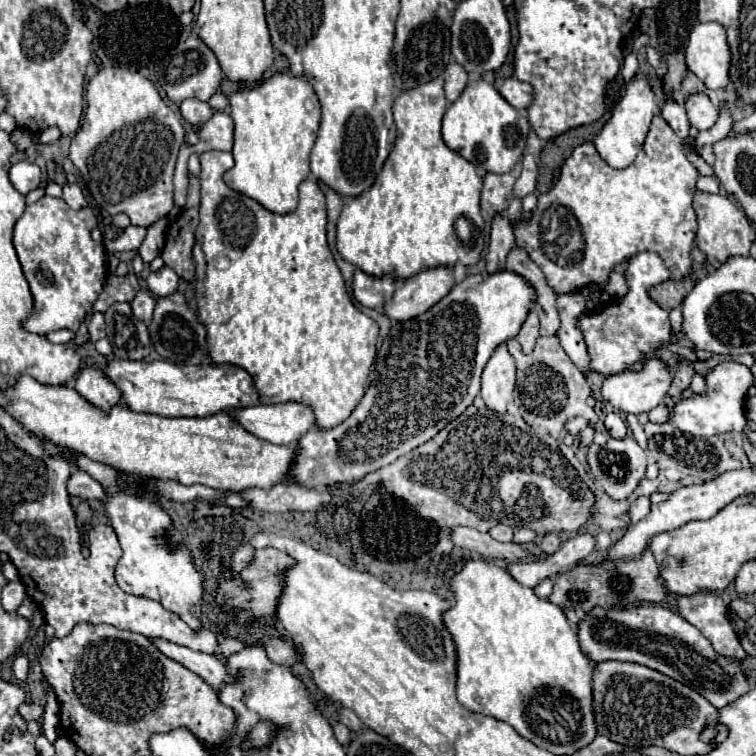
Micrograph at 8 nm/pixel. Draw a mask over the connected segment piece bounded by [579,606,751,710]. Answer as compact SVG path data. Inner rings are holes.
M639 606L623 610L595 608L579 624L579 642L583 654L595 662L619 660L649 666L693 688L717 710L751 690L749 678L739 660L717 654L711 642L693 624L663 606Z

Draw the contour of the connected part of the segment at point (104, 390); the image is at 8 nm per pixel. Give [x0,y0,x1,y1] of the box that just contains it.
[75,368,121,412]

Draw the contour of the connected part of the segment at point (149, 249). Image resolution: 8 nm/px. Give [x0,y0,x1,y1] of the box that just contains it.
[139,218,168,264]

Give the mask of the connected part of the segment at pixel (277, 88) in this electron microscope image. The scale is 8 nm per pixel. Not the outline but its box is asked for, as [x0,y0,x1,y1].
[223,72,321,212]

